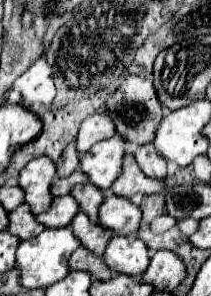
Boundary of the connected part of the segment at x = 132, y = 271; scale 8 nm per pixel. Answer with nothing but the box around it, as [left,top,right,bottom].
[104,236,150,278]

